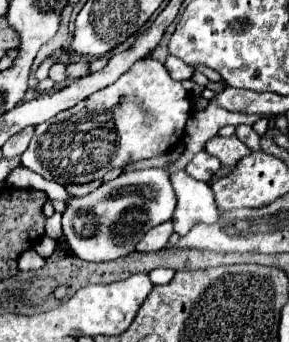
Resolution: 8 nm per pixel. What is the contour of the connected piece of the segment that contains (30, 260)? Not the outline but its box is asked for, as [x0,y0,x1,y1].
[19,250,45,270]

